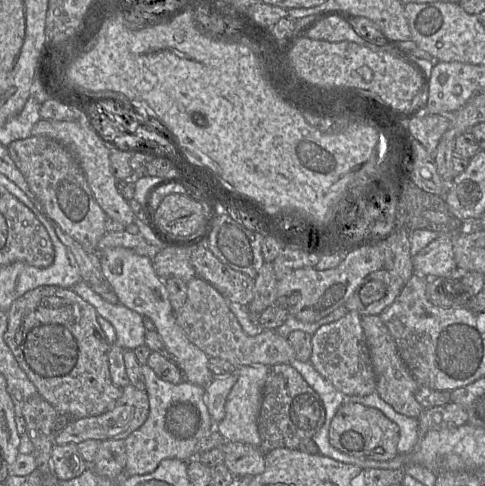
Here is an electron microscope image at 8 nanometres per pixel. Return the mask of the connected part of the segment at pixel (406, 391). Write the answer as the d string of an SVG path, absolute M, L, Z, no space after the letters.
M379 315L361 316L367 347L370 352L374 373L376 376L376 393L393 409L407 417L418 419L424 408L415 398L419 384L400 357L395 341Z

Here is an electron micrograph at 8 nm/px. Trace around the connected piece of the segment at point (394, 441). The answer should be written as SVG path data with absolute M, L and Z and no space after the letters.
M346 401L331 421L329 442L348 456L379 462L389 461L399 454L399 427L376 408Z

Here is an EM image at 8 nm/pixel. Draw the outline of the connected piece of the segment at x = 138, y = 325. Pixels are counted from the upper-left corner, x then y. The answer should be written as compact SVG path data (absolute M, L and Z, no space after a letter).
M84 280L76 283L72 290L93 305L97 313L113 325L118 346L134 350L138 346L145 345L146 329L143 316L121 303L107 302Z

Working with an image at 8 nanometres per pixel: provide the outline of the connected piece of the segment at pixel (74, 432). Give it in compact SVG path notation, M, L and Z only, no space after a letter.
M132 385L122 388L122 395L115 407L103 414L73 420L54 437L55 445L69 443L79 444L85 440L125 440L132 432L141 427L149 414L149 400L145 391L140 391Z

